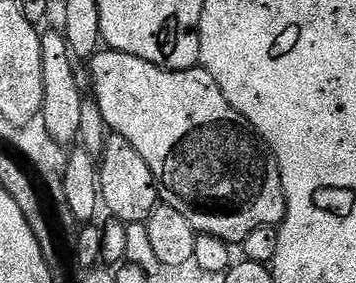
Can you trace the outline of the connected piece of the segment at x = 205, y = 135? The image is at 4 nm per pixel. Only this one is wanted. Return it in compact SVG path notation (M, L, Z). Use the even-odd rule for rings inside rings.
M104 48L102 51L95 53L89 61L89 66L91 66L92 89L90 92L93 94L97 106L101 109L106 128L111 133L129 139L129 144L136 149L137 155L141 155L141 159L145 159L145 163L149 163L149 171L153 171L155 180L159 182L162 204L173 207L173 211L181 211L181 215L185 215L185 219L189 219L189 223L195 229L196 234L216 237L235 247L242 243L252 231L257 231L257 227L278 227L283 224L287 214L287 200L285 199L285 191L283 190L281 175L275 158L272 157L271 150L263 144L259 134L232 107L229 99L225 99L225 95L221 95L221 87L217 87L213 75L209 75L209 71L205 71L202 67L163 69L161 66L149 63L145 59L137 59L137 55L118 53L117 50L109 48Z

